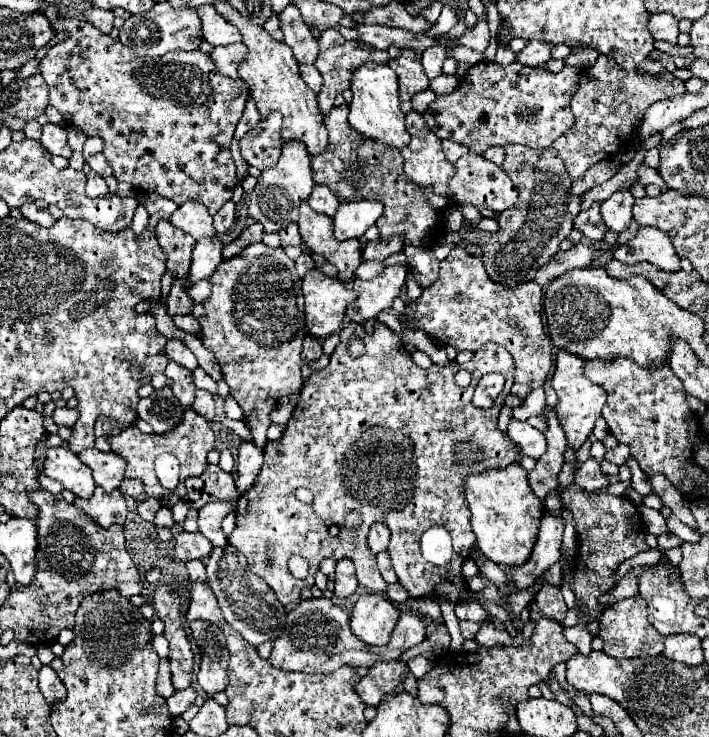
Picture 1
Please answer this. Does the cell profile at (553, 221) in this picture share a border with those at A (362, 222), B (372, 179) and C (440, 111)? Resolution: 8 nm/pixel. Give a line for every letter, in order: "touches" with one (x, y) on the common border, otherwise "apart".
A: apart
B: apart
C: touches (528, 146)

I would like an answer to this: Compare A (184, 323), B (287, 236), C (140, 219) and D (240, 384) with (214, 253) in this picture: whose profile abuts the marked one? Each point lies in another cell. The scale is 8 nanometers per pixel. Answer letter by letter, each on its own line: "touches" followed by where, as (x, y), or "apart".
A: apart
B: apart
C: apart
D: touches (215, 270)

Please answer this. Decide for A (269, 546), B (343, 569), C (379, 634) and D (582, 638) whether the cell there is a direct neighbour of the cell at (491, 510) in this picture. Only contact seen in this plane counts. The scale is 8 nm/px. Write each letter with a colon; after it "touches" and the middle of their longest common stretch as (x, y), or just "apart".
A: touches (465, 498)
B: apart
C: apart
D: apart

